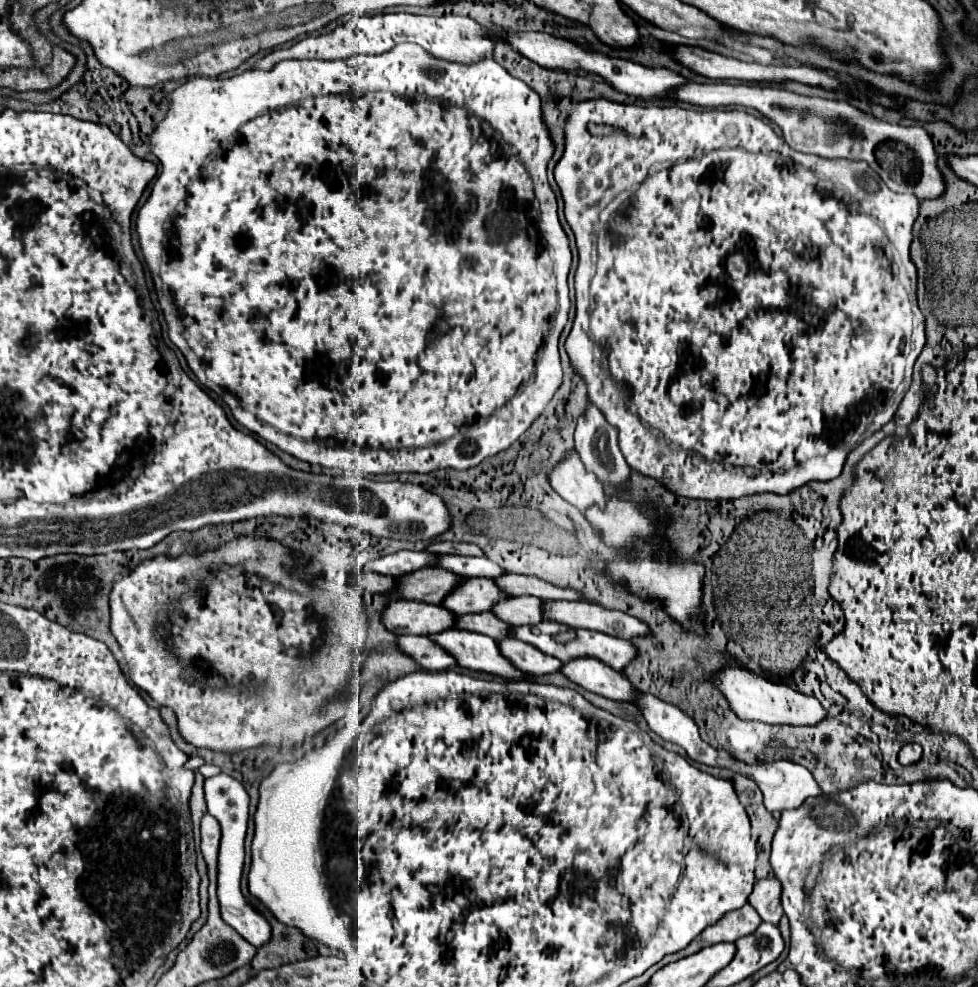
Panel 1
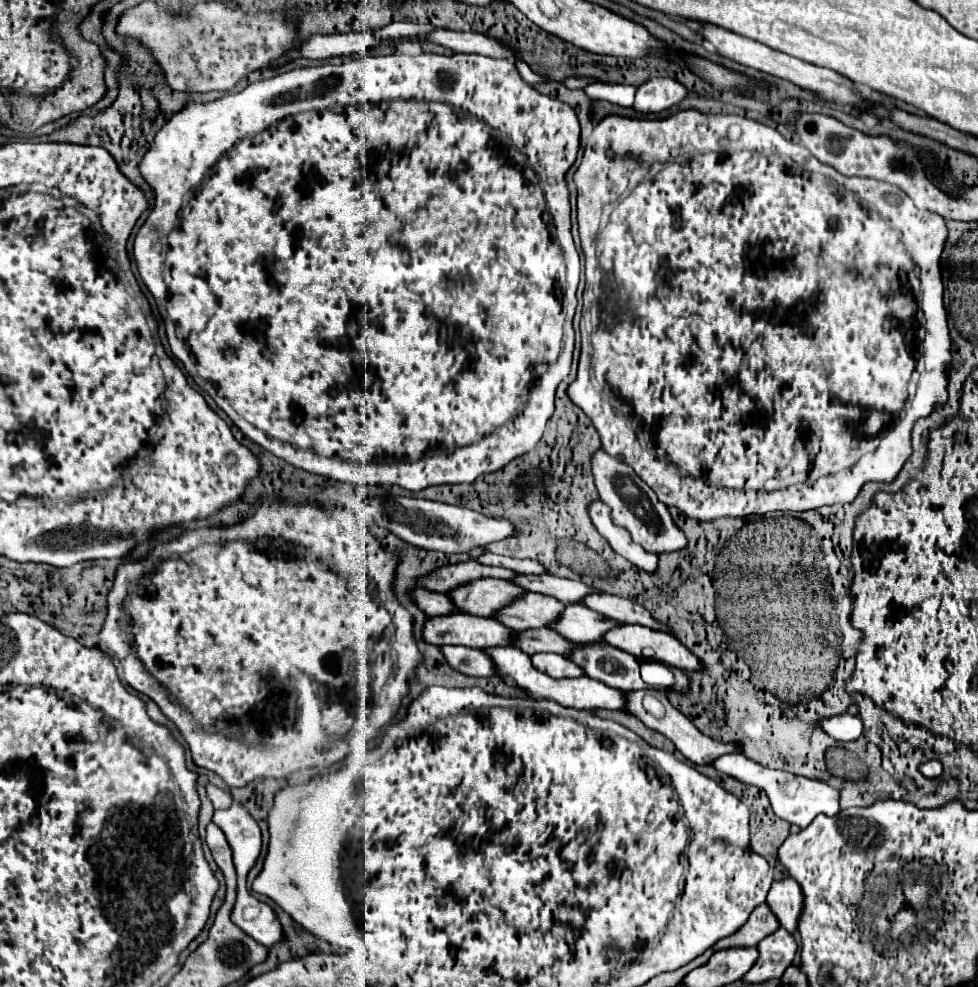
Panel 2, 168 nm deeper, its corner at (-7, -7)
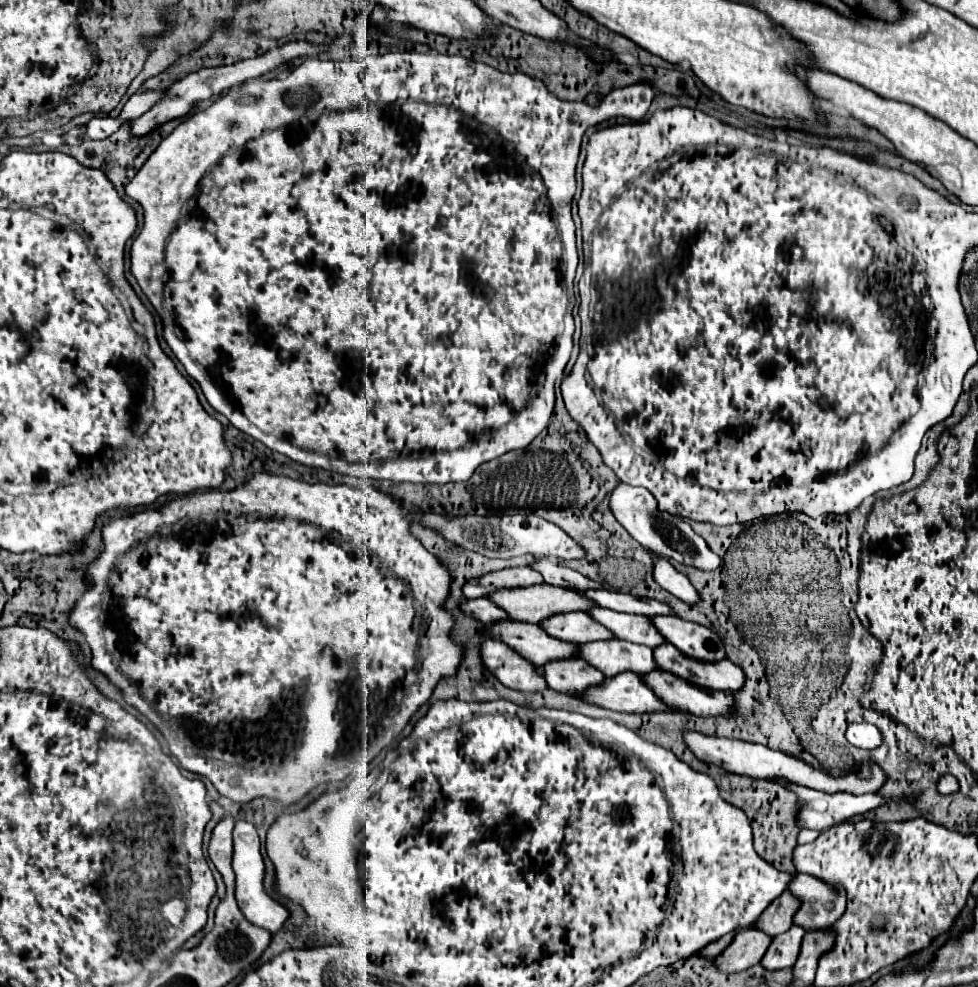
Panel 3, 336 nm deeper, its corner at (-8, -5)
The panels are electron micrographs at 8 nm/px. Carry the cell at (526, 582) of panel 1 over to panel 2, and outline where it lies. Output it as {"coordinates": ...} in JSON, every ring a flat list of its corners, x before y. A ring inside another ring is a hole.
{"coordinates":[[587,595,585,597,585,607,599,611,601,615,609,617,609,619,617,619,621,623,635,623,635,625,643,625,643,627,653,627,659,629,663,633,671,633,669,627,665,627,665,623,657,623,649,611,645,611,645,607,641,607,635,601,623,599,623,597,615,597,615,595]]}

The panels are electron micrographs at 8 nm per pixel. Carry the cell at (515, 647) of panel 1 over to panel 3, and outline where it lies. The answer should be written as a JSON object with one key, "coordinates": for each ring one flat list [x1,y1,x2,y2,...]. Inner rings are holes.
{"coordinates":[[580,657,548,661,544,665,544,677,550,689,568,695,576,695,584,691,588,685,600,683,604,679,604,675,598,669,594,669]]}

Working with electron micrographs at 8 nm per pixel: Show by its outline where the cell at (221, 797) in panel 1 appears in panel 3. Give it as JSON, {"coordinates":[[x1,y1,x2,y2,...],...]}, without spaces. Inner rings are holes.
{"coordinates":[[236,821,232,867,234,867,234,873,236,873,236,901,238,901,238,907,244,913,244,917,252,925,256,925,260,929,266,929,272,935,278,933,282,929,284,921,288,919,288,911,278,901,268,897,264,887,262,887,264,861,262,861,262,853,260,853,260,837,256,833,256,827,248,821]]}

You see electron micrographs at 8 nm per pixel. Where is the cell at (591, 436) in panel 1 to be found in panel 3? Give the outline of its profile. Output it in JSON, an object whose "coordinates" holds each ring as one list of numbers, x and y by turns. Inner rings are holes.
{"coordinates":[[618,483,610,495,610,511,616,517,616,521,630,533,630,537,636,539,646,549,652,549,682,565,692,565,704,571,712,571,720,565,720,557,708,549,706,541,700,535,696,535,682,517,676,517,668,511,660,511,658,501,644,487]]}

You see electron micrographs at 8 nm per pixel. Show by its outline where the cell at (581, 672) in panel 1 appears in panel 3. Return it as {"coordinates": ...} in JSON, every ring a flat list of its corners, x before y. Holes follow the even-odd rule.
{"coordinates":[[686,731,684,733,684,743,686,747,704,763,722,767,730,773,742,773,748,777,758,777,758,779,770,779,770,777,786,777,788,781,798,781,798,785,810,785,812,789,822,789,826,793,836,793,836,791,848,791,848,793,876,793,880,789,880,785,884,783,884,773,878,765,870,765,870,779,860,779,856,773,848,773,844,777,830,777,822,771,812,769,810,765,806,765,804,761,798,761,796,757,784,755,782,751,774,751,766,745,756,745,756,743,746,743,746,741,738,741,738,739,724,739,724,737,712,737,712,735,704,735,698,731]]}

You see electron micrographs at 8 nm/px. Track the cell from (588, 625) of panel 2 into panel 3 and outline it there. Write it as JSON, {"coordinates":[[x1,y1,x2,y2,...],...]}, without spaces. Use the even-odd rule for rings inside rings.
{"coordinates":[[592,607,588,611,588,615,604,625,608,631,614,633,614,637,630,641,630,643,640,643,640,645,660,645,664,639,662,635,654,629,654,625,650,625,650,619,644,615,630,615,630,613,620,613,620,611,612,611,606,607]]}

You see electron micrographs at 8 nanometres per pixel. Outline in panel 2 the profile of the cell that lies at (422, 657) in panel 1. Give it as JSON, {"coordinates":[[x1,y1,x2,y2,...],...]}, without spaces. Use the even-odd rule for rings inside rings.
{"coordinates":[[443,647,447,663,465,675,473,677,493,677,495,675,495,663,493,659,483,651,475,647]]}

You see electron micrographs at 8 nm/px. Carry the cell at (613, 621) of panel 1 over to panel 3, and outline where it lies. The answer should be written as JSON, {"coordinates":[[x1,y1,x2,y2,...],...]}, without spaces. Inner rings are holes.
{"coordinates":[[662,643,652,649,654,661,658,667,682,677,684,681,690,681,694,685,706,687,706,689,718,689,718,691,738,691,744,683,744,673,738,669,738,665,730,663,728,659,722,661,698,661,694,657,688,657,680,653,674,645]]}

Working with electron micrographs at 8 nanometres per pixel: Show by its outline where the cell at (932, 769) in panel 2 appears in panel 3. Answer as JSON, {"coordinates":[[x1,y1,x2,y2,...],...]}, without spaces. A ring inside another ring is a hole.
{"coordinates":[[946,773,946,775,942,775,942,777,938,779,936,789,938,789,940,793,944,793,944,795,946,795,946,793,954,793,954,791,958,791,958,781,956,781,954,775]]}

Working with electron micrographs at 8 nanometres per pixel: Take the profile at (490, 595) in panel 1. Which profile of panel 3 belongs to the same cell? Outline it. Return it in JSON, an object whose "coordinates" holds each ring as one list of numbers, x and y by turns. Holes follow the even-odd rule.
{"coordinates":[[570,611,570,613,556,613,538,623,550,637,558,637,560,641,570,643,586,643,598,639,612,639,614,635,598,625,594,619,588,617,584,611]]}

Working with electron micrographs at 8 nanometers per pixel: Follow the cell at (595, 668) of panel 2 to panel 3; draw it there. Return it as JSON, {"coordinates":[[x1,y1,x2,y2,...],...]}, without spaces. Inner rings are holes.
{"coordinates":[[654,669,650,673,640,675,640,679,654,689,658,699,662,699,668,707,680,709,694,715,714,715,714,713,726,713,730,705,734,705,732,697,714,691,714,689,702,689,700,685,690,685,688,681,680,681,672,673,664,669]]}

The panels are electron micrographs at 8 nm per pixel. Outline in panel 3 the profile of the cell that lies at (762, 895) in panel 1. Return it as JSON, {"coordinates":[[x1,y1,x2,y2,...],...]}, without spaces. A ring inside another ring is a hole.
{"coordinates":[[796,873,788,883,788,891,800,899,800,909,794,915,794,925,806,931,822,931,830,927,846,909,846,897,826,889,816,877]]}

